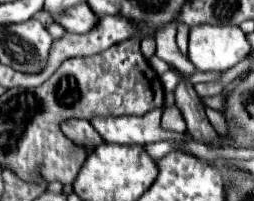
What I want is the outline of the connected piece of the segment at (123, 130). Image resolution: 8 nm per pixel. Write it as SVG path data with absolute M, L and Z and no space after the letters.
M164 107L155 108L143 117L120 116L120 117L93 117L91 125L95 131L109 143L123 143L123 145L147 145L163 139L177 139L181 141L183 135L163 131L159 127L159 121Z

